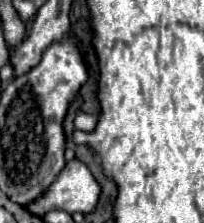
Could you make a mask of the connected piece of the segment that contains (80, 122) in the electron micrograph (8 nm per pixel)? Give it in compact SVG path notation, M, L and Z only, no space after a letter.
M77 111L75 115L75 127L81 129L81 131L91 131L97 123L97 115L89 115L89 113L83 113L83 111Z

